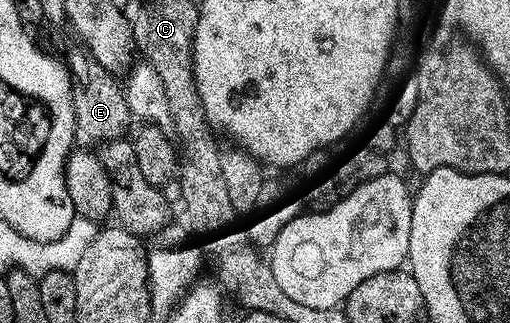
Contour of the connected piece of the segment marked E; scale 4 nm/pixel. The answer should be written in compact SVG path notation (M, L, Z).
M84 46L69 48L63 54L63 61L69 70L73 85L74 126L76 143L81 146L100 146L108 140L119 140L126 135L131 113L122 87L113 81L114 73L104 68L89 49Z

